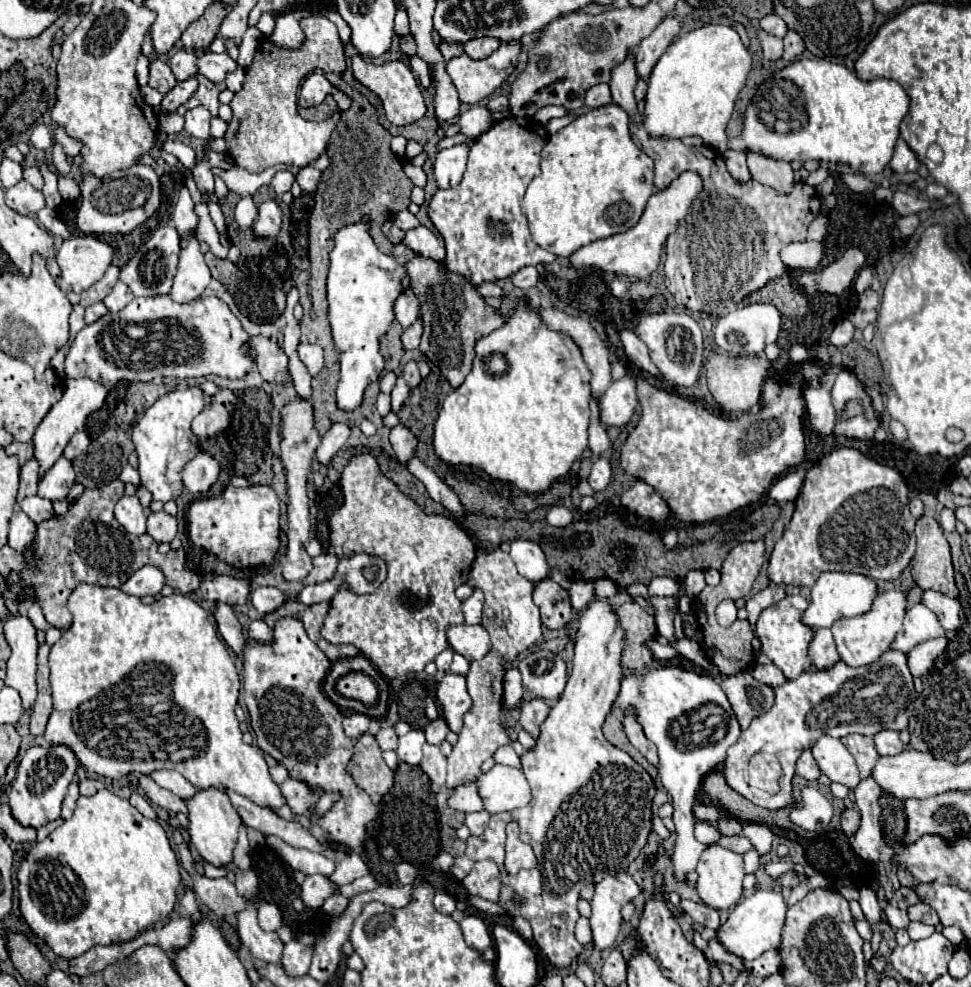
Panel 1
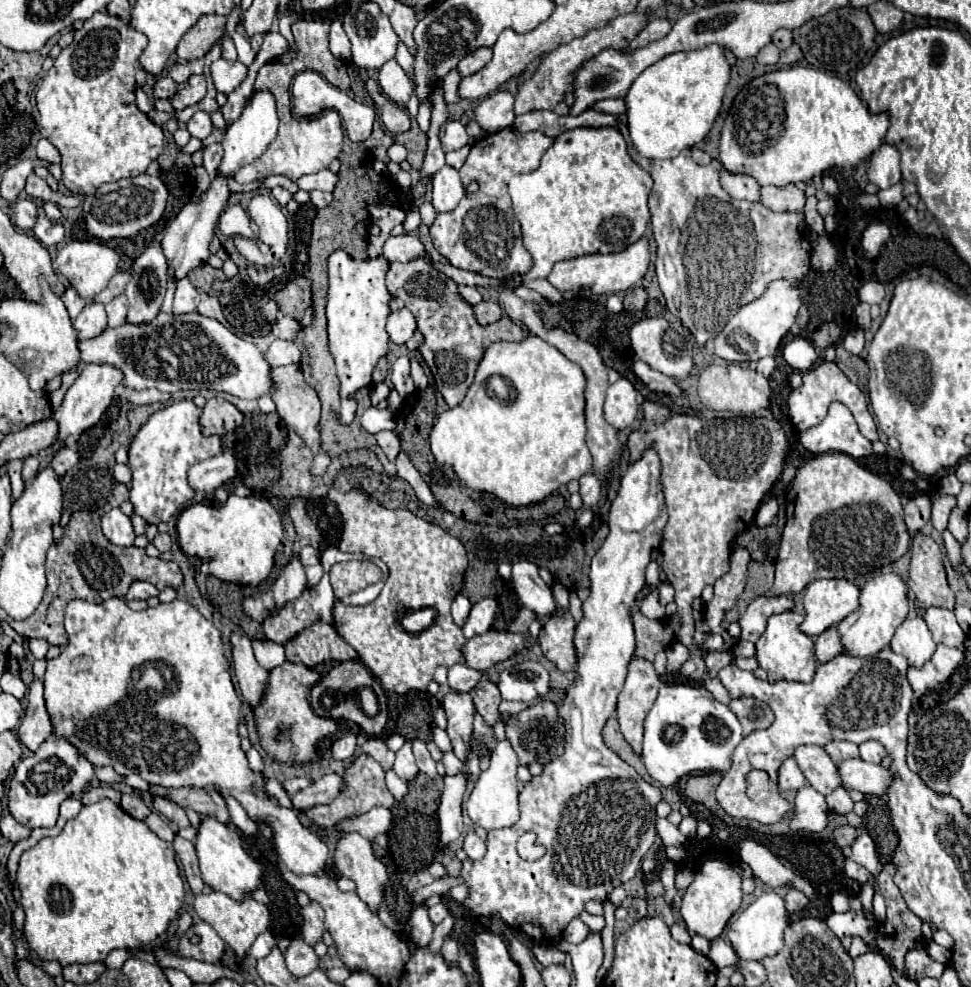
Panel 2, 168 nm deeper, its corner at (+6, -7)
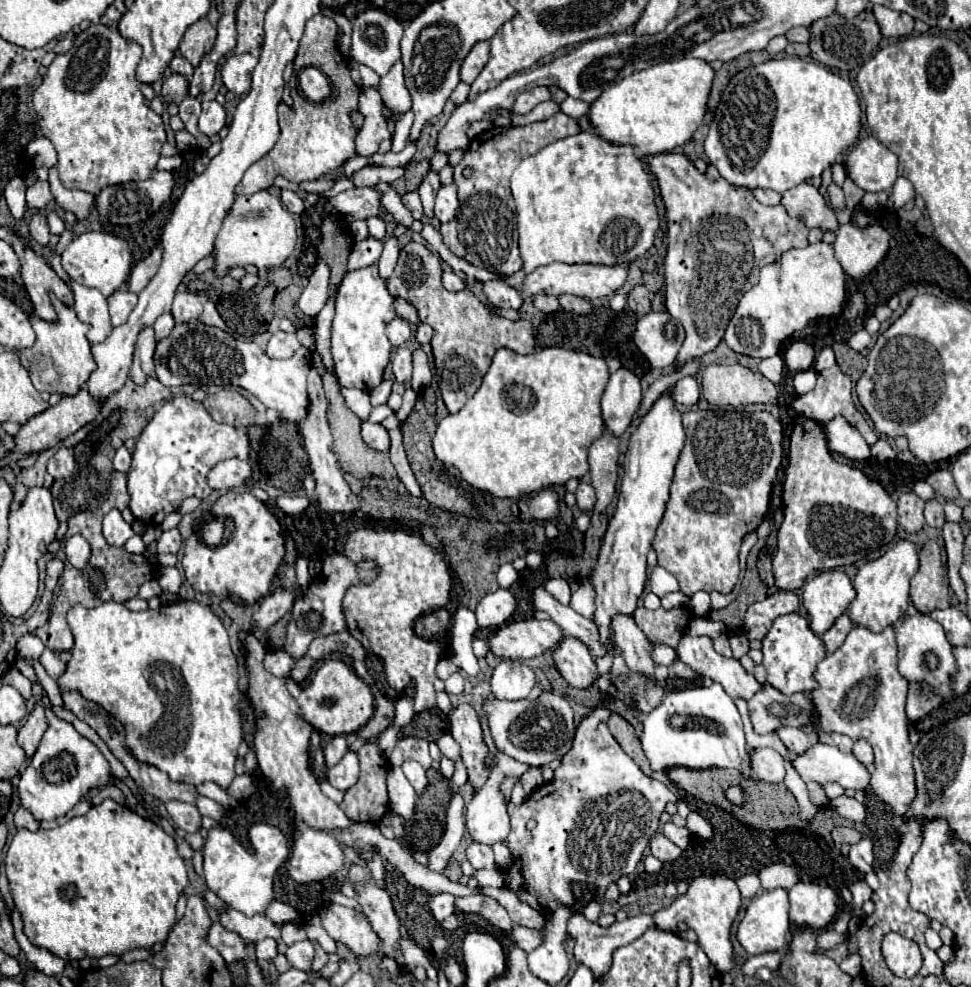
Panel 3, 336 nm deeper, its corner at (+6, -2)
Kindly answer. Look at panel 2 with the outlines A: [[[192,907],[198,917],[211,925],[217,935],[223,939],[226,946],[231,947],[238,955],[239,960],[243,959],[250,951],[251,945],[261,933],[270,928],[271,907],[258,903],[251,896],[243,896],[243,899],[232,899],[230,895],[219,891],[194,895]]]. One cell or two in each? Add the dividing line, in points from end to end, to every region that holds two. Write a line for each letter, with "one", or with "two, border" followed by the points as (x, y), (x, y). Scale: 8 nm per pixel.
A: one

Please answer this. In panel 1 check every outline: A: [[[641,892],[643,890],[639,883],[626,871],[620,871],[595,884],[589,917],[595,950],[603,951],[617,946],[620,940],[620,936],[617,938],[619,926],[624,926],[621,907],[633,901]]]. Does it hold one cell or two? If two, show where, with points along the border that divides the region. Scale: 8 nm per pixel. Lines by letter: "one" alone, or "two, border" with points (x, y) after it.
A: one

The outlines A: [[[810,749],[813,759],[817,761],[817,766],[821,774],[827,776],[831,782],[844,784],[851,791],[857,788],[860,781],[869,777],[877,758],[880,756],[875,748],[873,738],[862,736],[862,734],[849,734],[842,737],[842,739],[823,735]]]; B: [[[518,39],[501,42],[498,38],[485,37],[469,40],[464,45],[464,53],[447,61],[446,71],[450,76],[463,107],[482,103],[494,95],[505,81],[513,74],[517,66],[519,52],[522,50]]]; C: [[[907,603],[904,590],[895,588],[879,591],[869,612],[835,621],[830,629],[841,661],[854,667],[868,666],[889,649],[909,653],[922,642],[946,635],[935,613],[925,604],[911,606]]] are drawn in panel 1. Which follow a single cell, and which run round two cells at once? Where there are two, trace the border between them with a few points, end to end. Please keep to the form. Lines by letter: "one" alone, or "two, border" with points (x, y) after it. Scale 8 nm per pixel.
A: two, border (841, 739), (841, 743), (854, 760), (860, 780)
B: two, border (501, 42), (496, 50), (482, 59), (473, 59), (466, 53), (463, 53)
C: two, border (908, 605), (903, 616), (902, 627), (891, 642), (891, 648)

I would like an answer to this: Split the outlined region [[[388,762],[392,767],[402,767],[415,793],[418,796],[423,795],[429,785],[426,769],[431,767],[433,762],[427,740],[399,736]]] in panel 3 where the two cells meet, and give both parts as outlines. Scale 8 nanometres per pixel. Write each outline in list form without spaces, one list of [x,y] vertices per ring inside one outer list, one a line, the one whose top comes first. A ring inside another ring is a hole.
[[[399,736],[391,755],[388,757],[388,762],[392,767],[402,767],[406,760],[419,762],[426,769],[431,767],[433,761],[430,756],[428,741],[424,738]]]
[[[406,760],[402,765],[402,770],[411,786],[413,786],[413,789],[415,789],[415,793],[418,796],[422,796],[429,785],[426,768],[423,768],[419,762]]]

